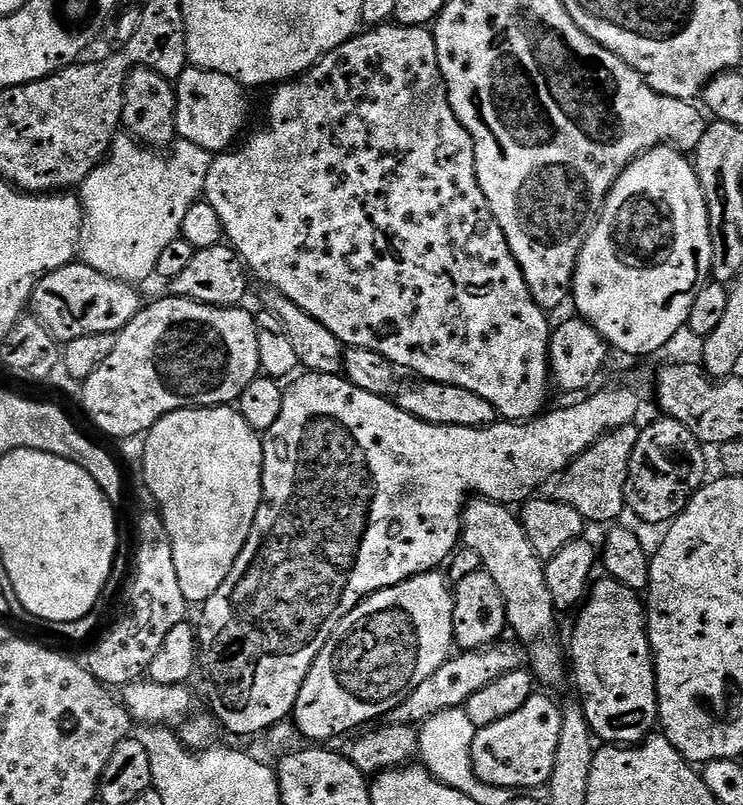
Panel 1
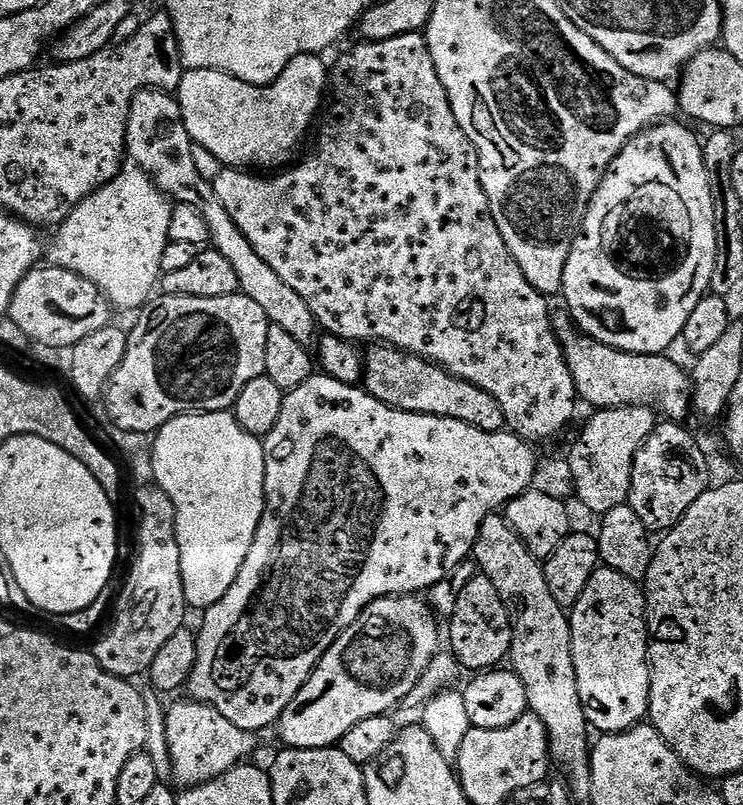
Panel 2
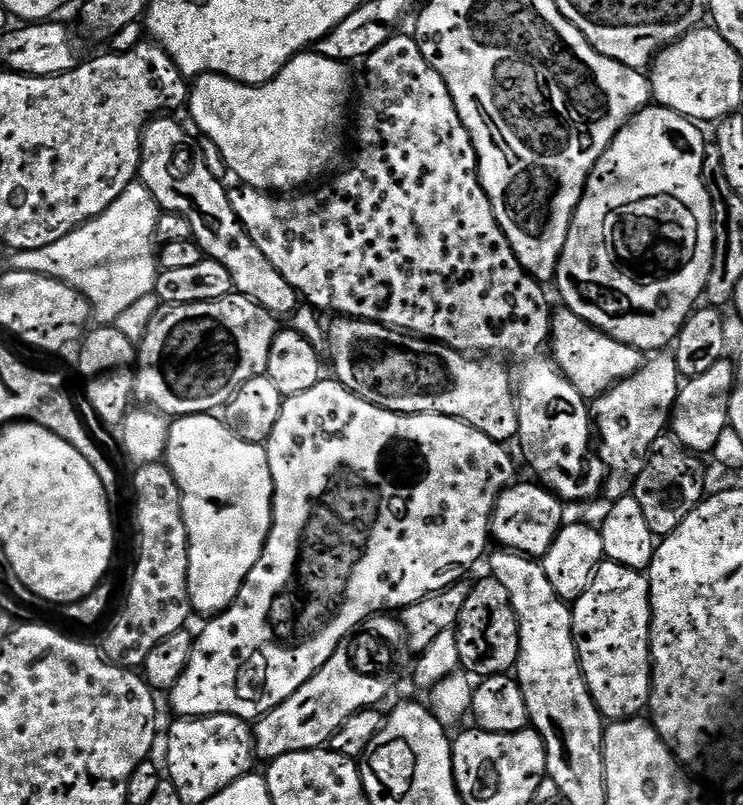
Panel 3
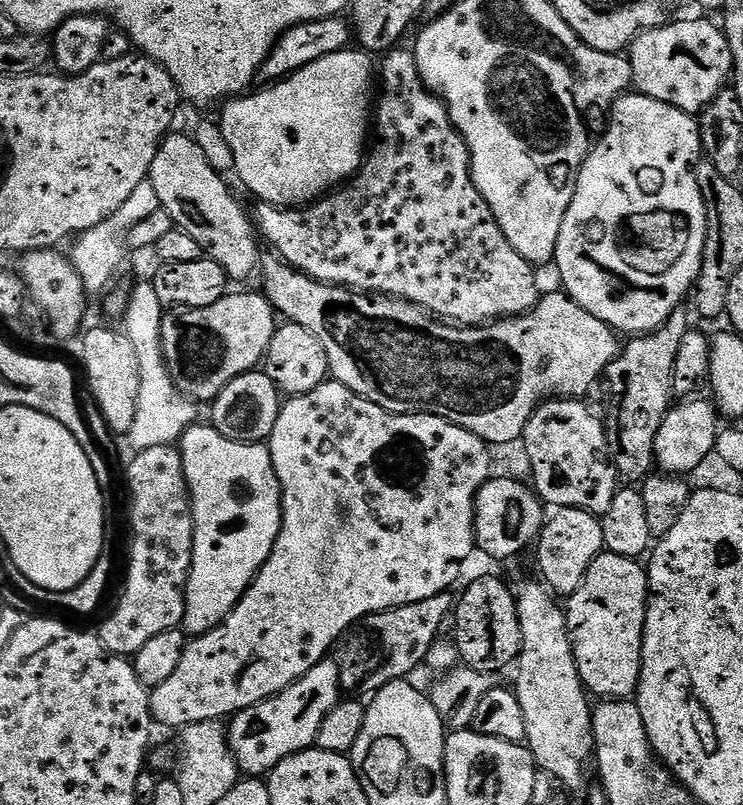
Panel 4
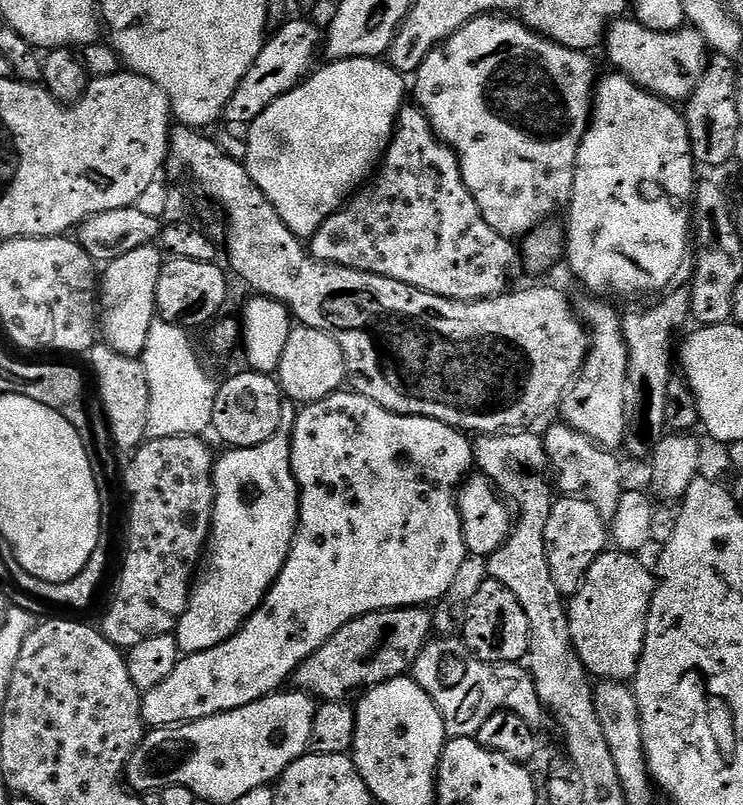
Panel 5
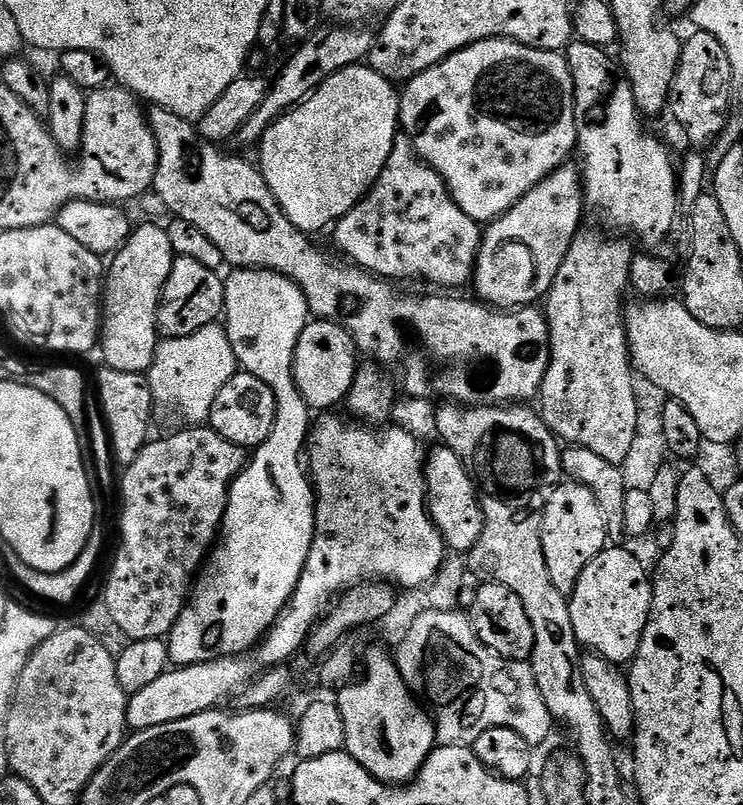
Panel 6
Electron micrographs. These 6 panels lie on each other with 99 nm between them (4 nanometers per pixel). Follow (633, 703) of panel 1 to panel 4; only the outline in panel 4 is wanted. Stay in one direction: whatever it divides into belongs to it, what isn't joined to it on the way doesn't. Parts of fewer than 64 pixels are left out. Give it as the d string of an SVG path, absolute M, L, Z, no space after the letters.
M605 550L590 566L582 586L578 586L573 596L567 597L568 636L572 640L576 669L580 675L580 681L593 697L622 700L631 697L640 684L644 623L648 613L648 574L645 565L640 563L639 559L619 556Z

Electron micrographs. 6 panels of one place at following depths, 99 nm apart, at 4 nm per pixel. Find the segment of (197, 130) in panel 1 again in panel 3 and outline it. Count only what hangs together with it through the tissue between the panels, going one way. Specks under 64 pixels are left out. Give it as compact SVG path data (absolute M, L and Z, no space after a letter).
M305 50L293 56L292 59L289 60L288 64L284 67L284 69L282 69L281 72L279 72L279 74L277 74L274 79L272 79L270 82L266 82L265 84L245 84L231 76L217 76L216 73L214 72L206 72L204 73L204 75L197 76L195 77L195 79L191 81L190 91L188 93L188 102L186 105L186 112L189 112L189 114L192 115L192 120L194 123L197 124L198 127L200 127L201 134L204 135L205 138L208 139L209 142L212 143L214 147L216 147L217 154L220 155L222 159L224 159L225 166L228 167L229 170L232 171L233 174L236 175L238 179L240 179L237 181L239 181L241 185L250 188L260 188L261 190L269 194L275 192L280 194L288 194L291 193L293 190L300 190L303 189L305 186L311 185L313 183L313 181L311 182L311 180L314 179L315 176L322 175L323 172L326 171L327 168L330 167L331 164L335 162L336 155L338 155L340 152L340 135L342 135L344 132L344 119L346 119L347 116L349 119L350 116L350 93L353 91L354 88L353 81L350 79L350 72L348 76L348 68L349 65L347 63L326 58L325 56L320 55L320 53L315 50Z

